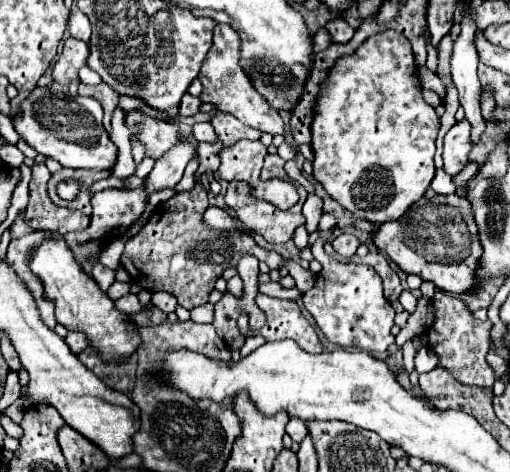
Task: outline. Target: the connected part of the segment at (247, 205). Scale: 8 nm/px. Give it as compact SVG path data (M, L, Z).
M230 181L224 199L226 199L226 205L236 213L236 217L238 217L244 225L248 225L252 231L256 231L258 235L262 235L268 243L286 243L286 241L292 237L294 229L304 223L302 203L306 201L306 195L308 195L308 193L306 193L306 189L304 189L302 185L294 185L294 187L296 187L296 191L298 191L298 195L300 195L300 201L298 201L292 209L286 209L286 211L278 209L276 205L272 205L272 203L268 203L268 201L264 201L264 199L254 197L254 195L252 195L252 185L246 183L246 181Z

